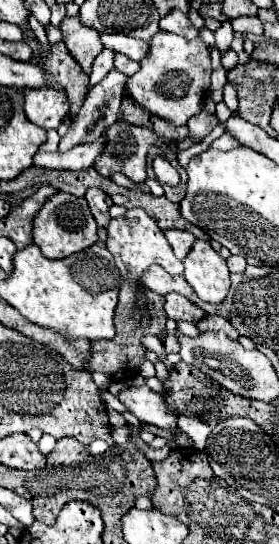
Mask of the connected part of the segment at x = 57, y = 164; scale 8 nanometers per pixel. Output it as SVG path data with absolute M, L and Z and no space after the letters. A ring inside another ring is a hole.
M96 139L92 143L84 143L72 147L70 151L38 151L34 155L34 165L42 169L56 169L56 171L82 171L92 167L94 159L104 149L104 139Z

